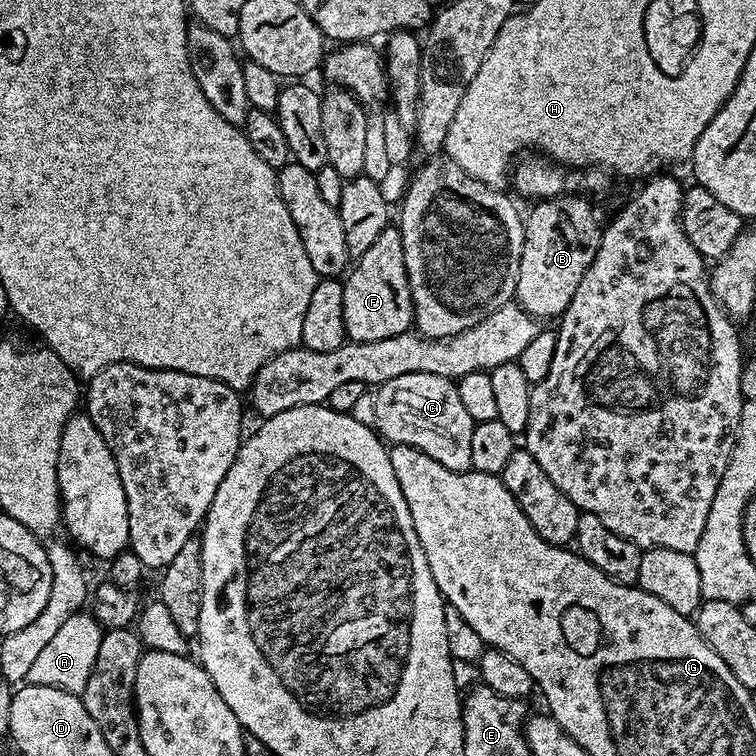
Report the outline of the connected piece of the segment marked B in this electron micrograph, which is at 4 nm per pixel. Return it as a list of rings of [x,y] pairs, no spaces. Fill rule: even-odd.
[[[584,194],[552,196],[548,200],[533,203],[533,208],[523,217],[524,245],[522,258],[518,262],[518,282],[514,300],[531,316],[563,316],[564,311],[570,306],[570,298],[574,298],[574,290],[578,290],[578,282],[582,282],[582,274],[586,274],[590,262],[594,262],[594,254],[598,254],[605,225],[602,220],[600,224],[600,212],[588,200],[591,199]]]

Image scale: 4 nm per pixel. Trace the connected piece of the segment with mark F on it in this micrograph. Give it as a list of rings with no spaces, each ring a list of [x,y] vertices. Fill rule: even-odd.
[[[399,227],[384,228],[382,234],[378,234],[378,238],[370,245],[370,250],[355,257],[342,283],[342,316],[351,343],[382,342],[382,338],[394,338],[413,327],[416,315]]]

